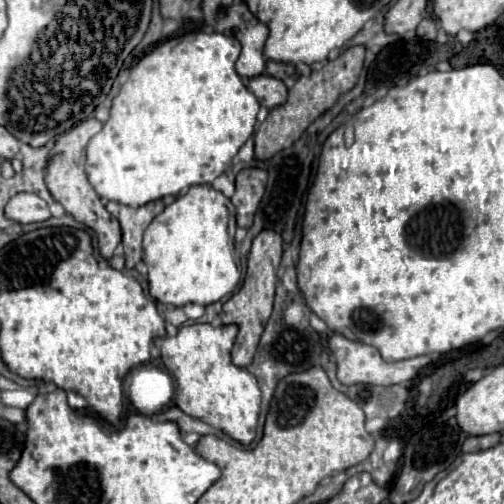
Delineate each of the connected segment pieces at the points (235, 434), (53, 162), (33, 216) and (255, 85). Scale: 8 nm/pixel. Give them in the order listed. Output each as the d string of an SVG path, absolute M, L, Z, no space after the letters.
M190 324L180 326L176 336L156 338L154 344L162 352L166 370L176 380L176 406L182 412L222 430L230 438L242 444L250 444L256 436L260 388L256 378L246 368L238 368L230 360L230 350L234 346L236 334L236 324Z
M88 118L84 122L80 122L78 126L74 126L72 130L64 132L54 148L52 148L52 156L50 156L50 164L46 170L46 186L50 190L50 194L54 196L54 200L58 200L66 212L70 216L74 216L78 222L86 224L90 230L94 230L94 234L98 236L98 250L102 258L110 258L114 254L114 248L120 244L122 240L122 232L120 232L120 224L114 216L108 214L108 210L104 208L104 202L100 200L100 196L94 192L94 188L90 186L86 174L84 174L84 162L86 162L86 146L88 140L100 132L102 124L96 118Z
M16 194L10 198L10 202L4 208L6 218L20 222L20 224L32 224L32 222L44 222L50 218L48 204L36 196L36 194Z
M270 74L250 78L248 90L258 98L260 106L266 106L268 110L284 104L286 96L288 96L288 88L284 86L284 82Z

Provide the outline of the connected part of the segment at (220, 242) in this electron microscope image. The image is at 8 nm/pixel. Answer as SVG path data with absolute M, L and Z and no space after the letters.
M210 184L190 186L186 194L180 194L170 206L166 206L146 228L142 242L142 260L148 268L150 296L166 306L184 306L188 302L208 306L232 294L240 282L240 270L234 262L234 242L228 234L230 200L214 190Z

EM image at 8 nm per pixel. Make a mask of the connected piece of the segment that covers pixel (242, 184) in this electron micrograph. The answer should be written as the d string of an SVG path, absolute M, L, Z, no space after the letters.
M244 168L236 176L236 192L232 196L232 204L236 206L238 226L250 228L254 220L254 212L264 196L266 188L266 170L260 168Z

